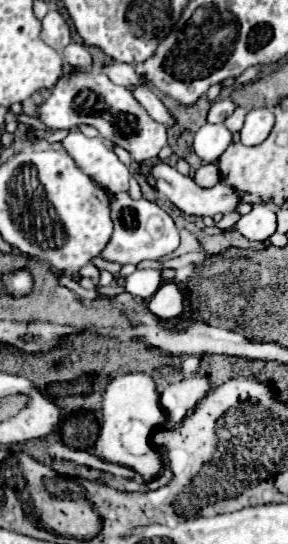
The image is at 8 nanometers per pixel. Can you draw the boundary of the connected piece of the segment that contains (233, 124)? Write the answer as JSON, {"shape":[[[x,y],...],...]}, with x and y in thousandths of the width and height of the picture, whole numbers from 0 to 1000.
{"shape":[[[826,195],[826,199],[813,202],[813,210],[785,217],[785,224],[778,224],[785,235],[792,235],[799,243],[833,243],[833,235],[840,235],[840,228],[847,228],[847,213],[854,213],[854,202]]]}

